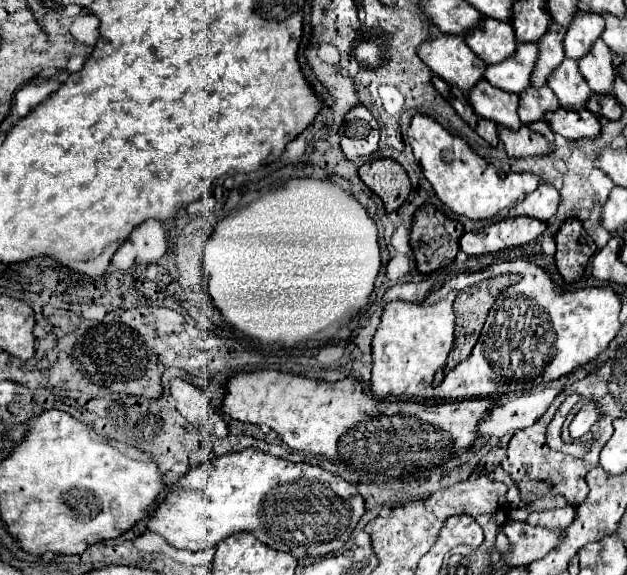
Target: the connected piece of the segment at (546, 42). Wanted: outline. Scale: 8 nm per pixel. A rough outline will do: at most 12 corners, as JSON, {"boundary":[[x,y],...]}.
{"boundary":[[551,22],[537,42],[539,58],[531,84],[545,86],[563,62],[567,28]]}

